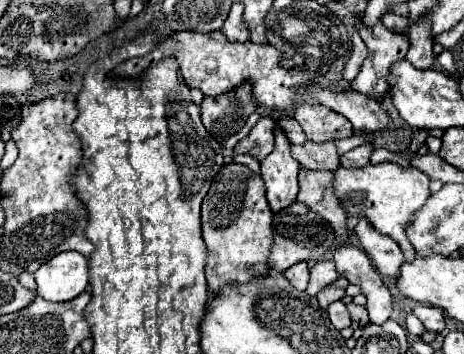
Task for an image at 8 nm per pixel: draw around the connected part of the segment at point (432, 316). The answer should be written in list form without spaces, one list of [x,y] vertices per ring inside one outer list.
[[[417,305],[413,309],[413,315],[425,325],[427,331],[435,331],[435,329],[445,329],[445,319],[443,319],[443,311],[439,307],[429,307],[429,305]]]

